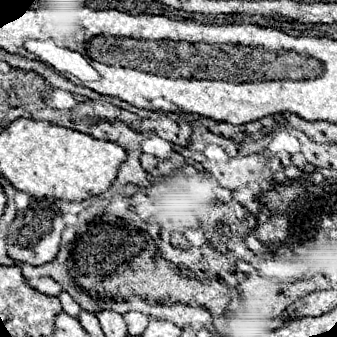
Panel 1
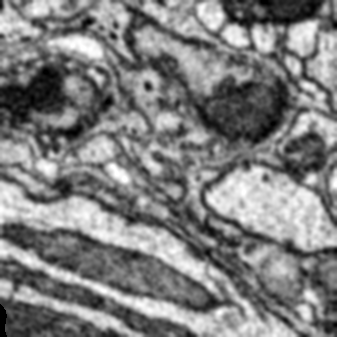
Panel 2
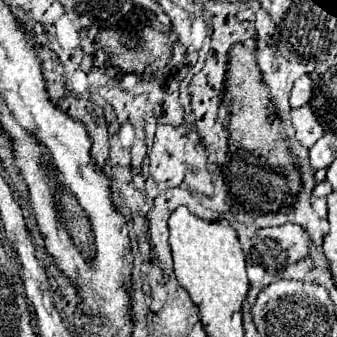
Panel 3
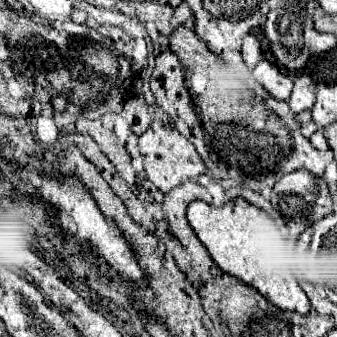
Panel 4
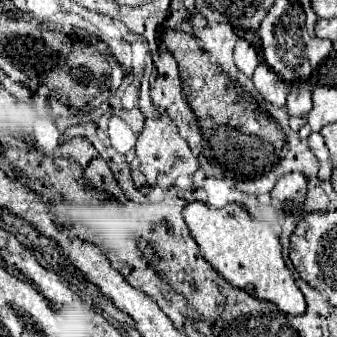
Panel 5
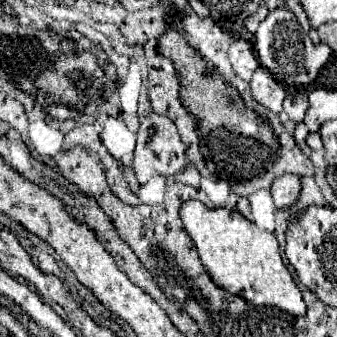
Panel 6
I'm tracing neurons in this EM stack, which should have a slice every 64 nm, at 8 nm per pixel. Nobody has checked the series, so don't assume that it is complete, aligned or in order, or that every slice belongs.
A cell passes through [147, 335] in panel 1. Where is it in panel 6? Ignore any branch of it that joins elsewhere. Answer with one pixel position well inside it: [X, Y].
[243, 61]

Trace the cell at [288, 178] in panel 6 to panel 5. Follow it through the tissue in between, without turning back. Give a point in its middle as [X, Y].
[288, 196]

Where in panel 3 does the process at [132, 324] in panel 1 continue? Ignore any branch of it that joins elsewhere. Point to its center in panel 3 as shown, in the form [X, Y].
[307, 127]

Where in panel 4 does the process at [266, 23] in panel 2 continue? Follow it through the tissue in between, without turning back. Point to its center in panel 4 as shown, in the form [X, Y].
[301, 99]

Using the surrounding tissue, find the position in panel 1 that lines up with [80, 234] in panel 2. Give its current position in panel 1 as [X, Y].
[238, 83]

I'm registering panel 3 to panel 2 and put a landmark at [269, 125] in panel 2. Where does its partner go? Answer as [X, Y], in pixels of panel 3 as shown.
[270, 210]

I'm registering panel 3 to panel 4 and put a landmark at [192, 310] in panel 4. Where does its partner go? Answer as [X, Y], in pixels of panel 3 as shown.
[132, 307]

